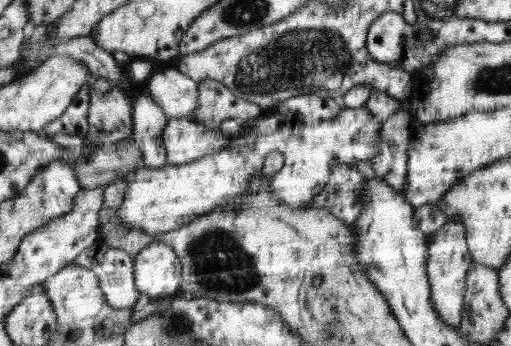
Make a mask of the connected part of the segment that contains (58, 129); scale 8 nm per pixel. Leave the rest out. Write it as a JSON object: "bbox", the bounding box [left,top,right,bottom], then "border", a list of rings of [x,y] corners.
{"bbox":[43,78,96,138],"border":[[[96,78],[86,82],[80,91],[73,97],[72,103],[65,109],[60,118],[50,122],[44,127],[43,132],[47,135],[79,135],[86,138],[89,133],[89,101],[92,94],[91,83]]]}

